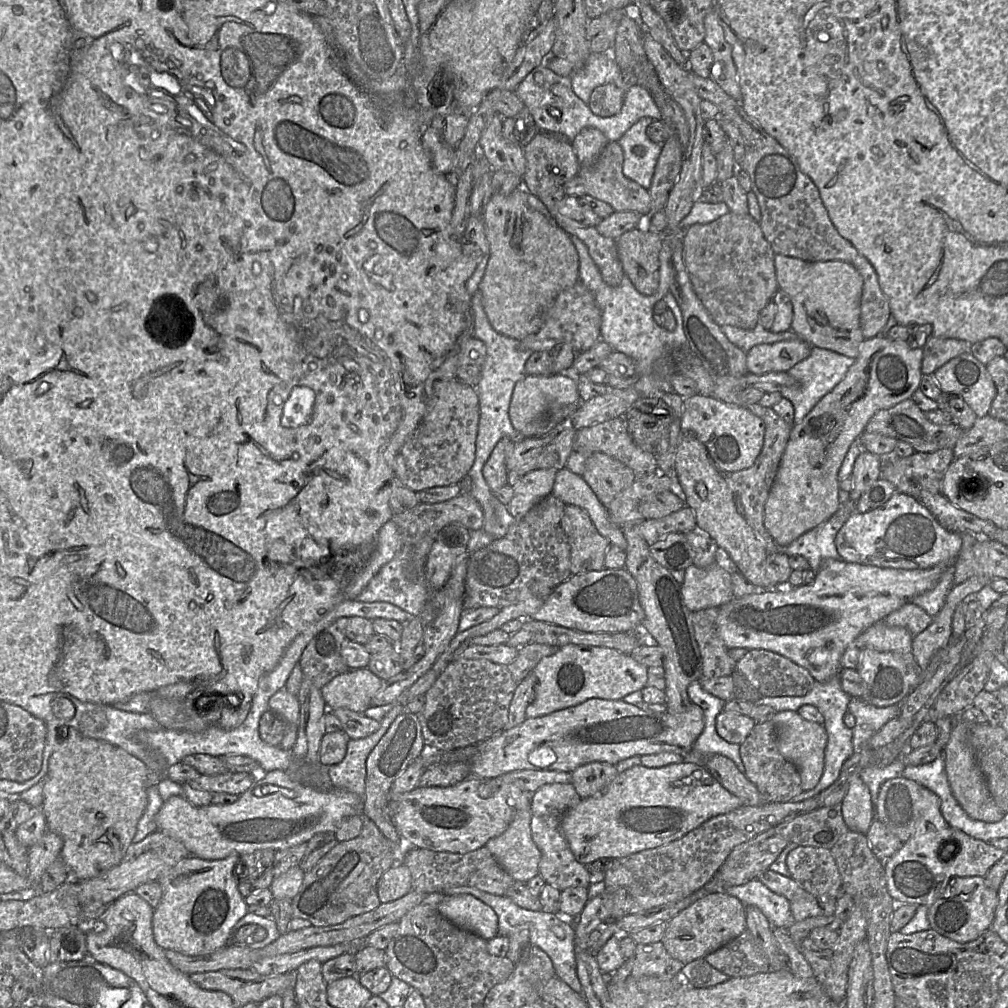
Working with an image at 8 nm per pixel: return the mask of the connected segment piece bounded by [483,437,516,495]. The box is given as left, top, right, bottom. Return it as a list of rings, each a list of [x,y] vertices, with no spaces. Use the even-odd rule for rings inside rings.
[[[508,437],[501,438],[483,466],[485,481],[495,495],[501,487],[507,484],[506,461],[514,448],[515,442],[516,440]]]

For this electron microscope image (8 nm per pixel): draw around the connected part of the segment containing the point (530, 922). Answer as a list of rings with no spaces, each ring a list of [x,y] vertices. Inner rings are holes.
[[[456,886],[444,890],[445,895],[469,894],[490,906],[498,916],[498,935],[508,936],[521,930],[528,930],[530,943],[543,950],[552,960],[556,976],[575,992],[580,992],[580,980],[576,973],[575,934],[572,926],[562,922],[557,914],[531,911],[521,908],[507,896],[499,896],[470,886]]]

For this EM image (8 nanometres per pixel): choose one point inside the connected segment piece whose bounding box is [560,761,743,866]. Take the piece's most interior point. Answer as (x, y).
(642, 808)

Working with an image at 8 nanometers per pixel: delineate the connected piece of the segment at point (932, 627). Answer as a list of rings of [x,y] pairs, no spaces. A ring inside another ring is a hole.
[[[945,601],[939,614],[922,632],[913,637],[912,656],[921,671],[925,670],[932,657],[952,641],[952,617],[958,605]]]

